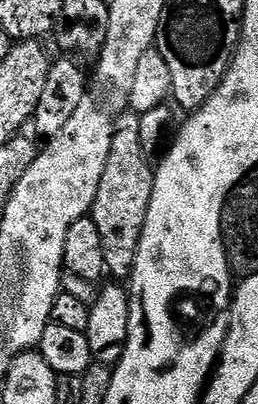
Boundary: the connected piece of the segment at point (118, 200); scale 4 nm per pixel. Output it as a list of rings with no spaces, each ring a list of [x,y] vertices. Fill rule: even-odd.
[[[129,109],[118,117],[114,137],[110,141],[110,157],[106,157],[106,170],[102,173],[102,181],[98,181],[98,193],[94,197],[94,205],[90,212],[94,225],[98,225],[98,237],[102,237],[102,257],[107,274],[112,275],[111,278],[116,281],[127,280],[132,274],[152,196],[154,167],[148,156],[142,153],[142,136],[138,134],[139,128],[140,116],[135,111]]]

